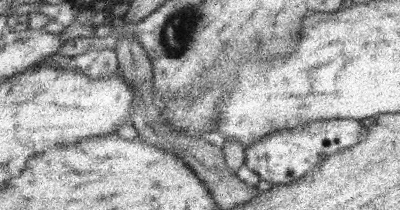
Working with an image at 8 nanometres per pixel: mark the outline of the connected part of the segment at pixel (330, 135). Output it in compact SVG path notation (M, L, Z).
M355 119L314 120L300 127L274 130L245 147L245 164L264 181L286 185L308 174L324 159L345 147L352 147L365 138L366 126Z

